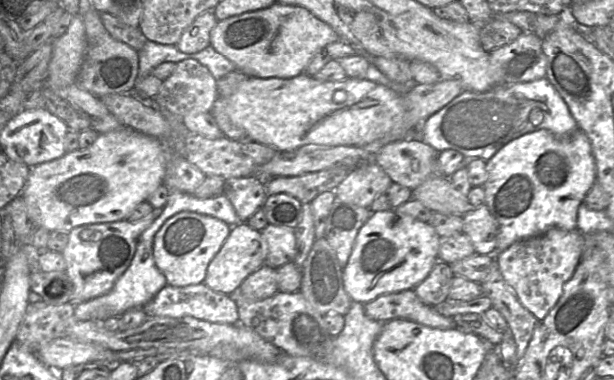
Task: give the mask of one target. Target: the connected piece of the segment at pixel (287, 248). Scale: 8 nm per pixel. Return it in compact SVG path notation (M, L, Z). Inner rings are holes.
M268 223L261 230L265 244L265 261L278 268L296 258L296 238L294 229L284 228Z

